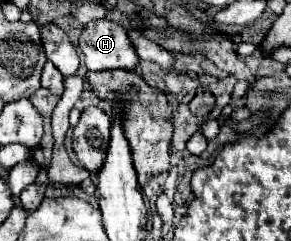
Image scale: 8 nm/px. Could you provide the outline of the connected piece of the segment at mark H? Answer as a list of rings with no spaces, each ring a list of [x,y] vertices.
[[[108,19],[90,21],[84,27],[80,35],[80,51],[86,57],[88,71],[134,71],[138,63],[138,55],[128,33],[118,23]]]

